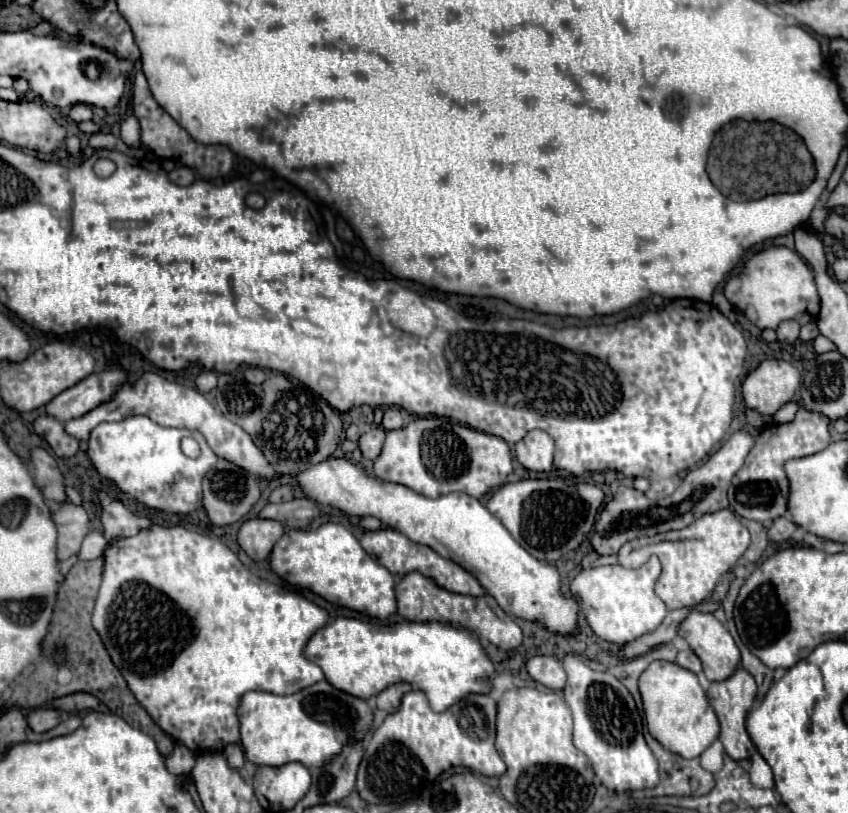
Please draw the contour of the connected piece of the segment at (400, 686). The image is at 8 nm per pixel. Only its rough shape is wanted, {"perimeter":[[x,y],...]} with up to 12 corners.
{"perimeter":[[396,683],[376,695],[378,709],[392,713],[400,699],[412,691],[408,683]]}

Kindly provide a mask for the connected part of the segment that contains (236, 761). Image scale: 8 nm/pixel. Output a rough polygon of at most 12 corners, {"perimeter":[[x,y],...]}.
{"perimeter":[[230,743],[224,755],[232,767],[242,767],[244,755],[238,743]]}

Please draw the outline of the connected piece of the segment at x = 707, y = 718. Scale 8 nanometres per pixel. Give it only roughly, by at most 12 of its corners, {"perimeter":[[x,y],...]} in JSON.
{"perimeter":[[668,661],[642,673],[650,735],[698,757],[720,733],[698,675]]}

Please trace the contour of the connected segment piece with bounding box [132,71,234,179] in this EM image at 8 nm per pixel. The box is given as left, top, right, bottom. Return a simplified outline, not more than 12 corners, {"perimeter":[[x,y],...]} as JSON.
{"perimeter":[[142,71],[132,109],[142,143],[202,179],[230,173],[234,153],[200,145],[152,97]]}

